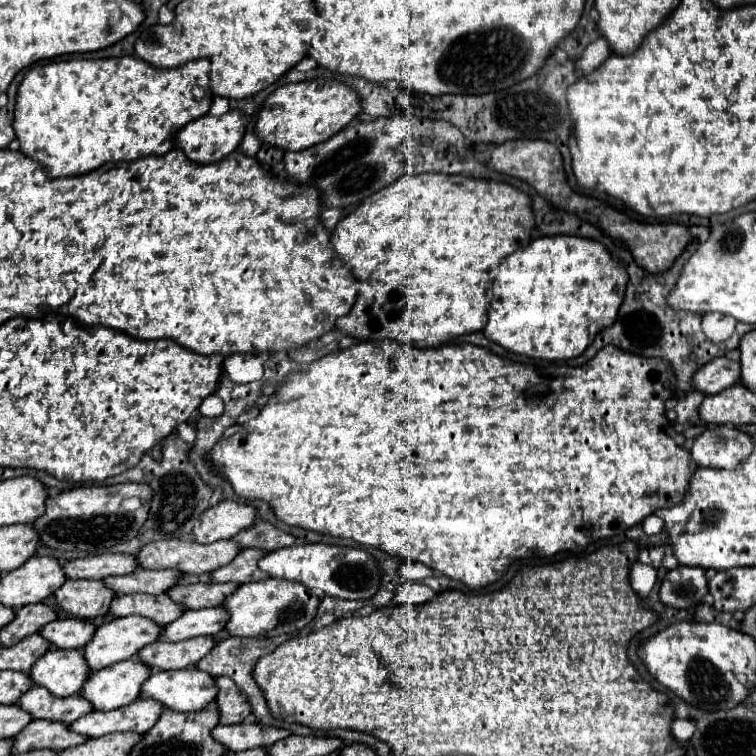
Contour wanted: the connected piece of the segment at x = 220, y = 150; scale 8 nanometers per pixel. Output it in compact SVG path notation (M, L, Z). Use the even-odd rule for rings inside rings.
M230 110L224 116L202 116L196 118L194 122L188 122L186 128L182 128L176 136L176 148L184 150L186 158L192 162L200 162L200 164L210 164L210 162L218 162L222 160L226 154L234 152L246 132L246 124L244 124L244 114L238 110Z

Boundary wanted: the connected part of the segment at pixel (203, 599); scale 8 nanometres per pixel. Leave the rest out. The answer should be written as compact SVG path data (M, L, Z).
M206 582L206 584L188 584L188 586L174 586L168 594L172 596L174 602L180 602L192 610L196 608L210 608L216 606L216 602L224 602L240 584L216 584L216 582Z

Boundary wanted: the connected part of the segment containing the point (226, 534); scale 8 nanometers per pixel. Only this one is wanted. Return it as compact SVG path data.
M222 500L210 506L194 526L194 538L200 544L210 544L216 540L226 540L240 530L254 524L258 508L238 500Z

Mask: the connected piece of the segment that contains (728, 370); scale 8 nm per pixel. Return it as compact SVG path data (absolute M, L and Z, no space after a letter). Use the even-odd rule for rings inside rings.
M714 358L694 374L694 388L704 394L718 394L740 382L740 362Z

